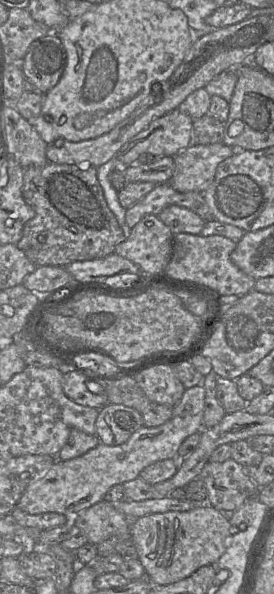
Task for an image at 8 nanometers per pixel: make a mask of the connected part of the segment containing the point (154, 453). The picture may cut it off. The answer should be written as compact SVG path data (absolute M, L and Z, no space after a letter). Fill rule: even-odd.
M202 385L187 388L173 407L171 418L164 424L156 427L143 426L120 445L99 443L76 458L55 460L49 470L29 483L16 507L28 514L55 512L73 517L103 500L112 486L139 477L140 472L148 465L159 460L176 458L181 443L203 428L204 398L205 390Z

